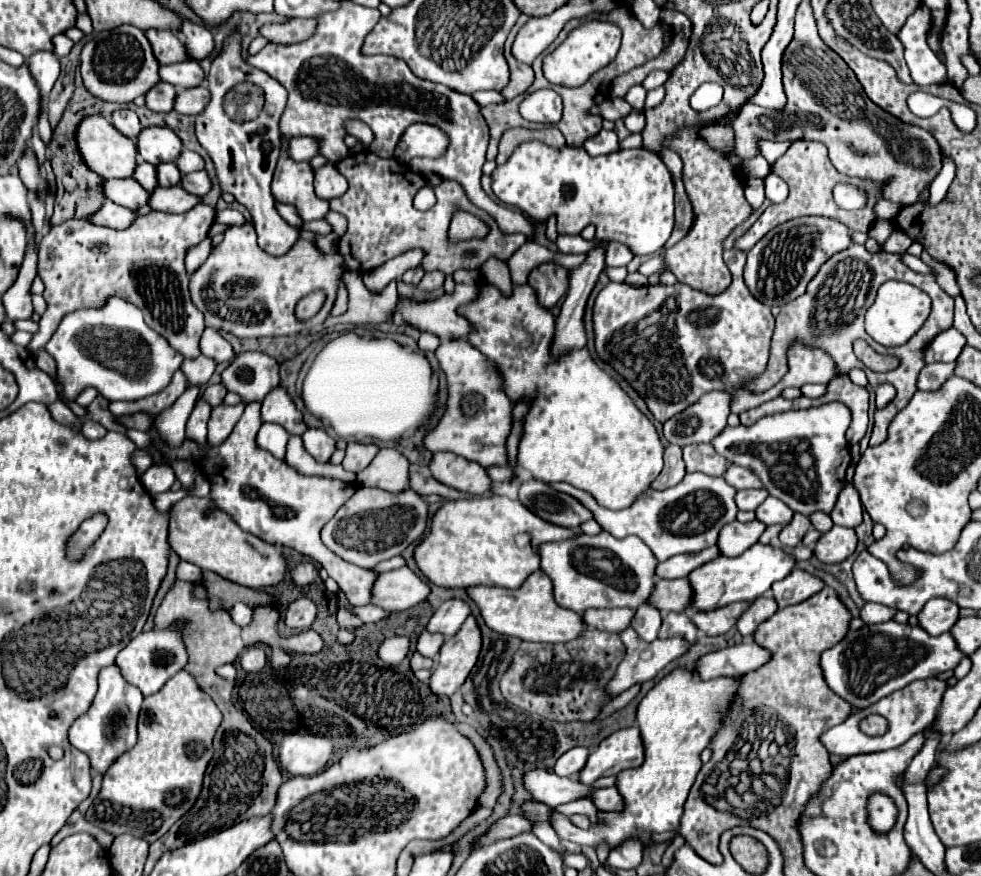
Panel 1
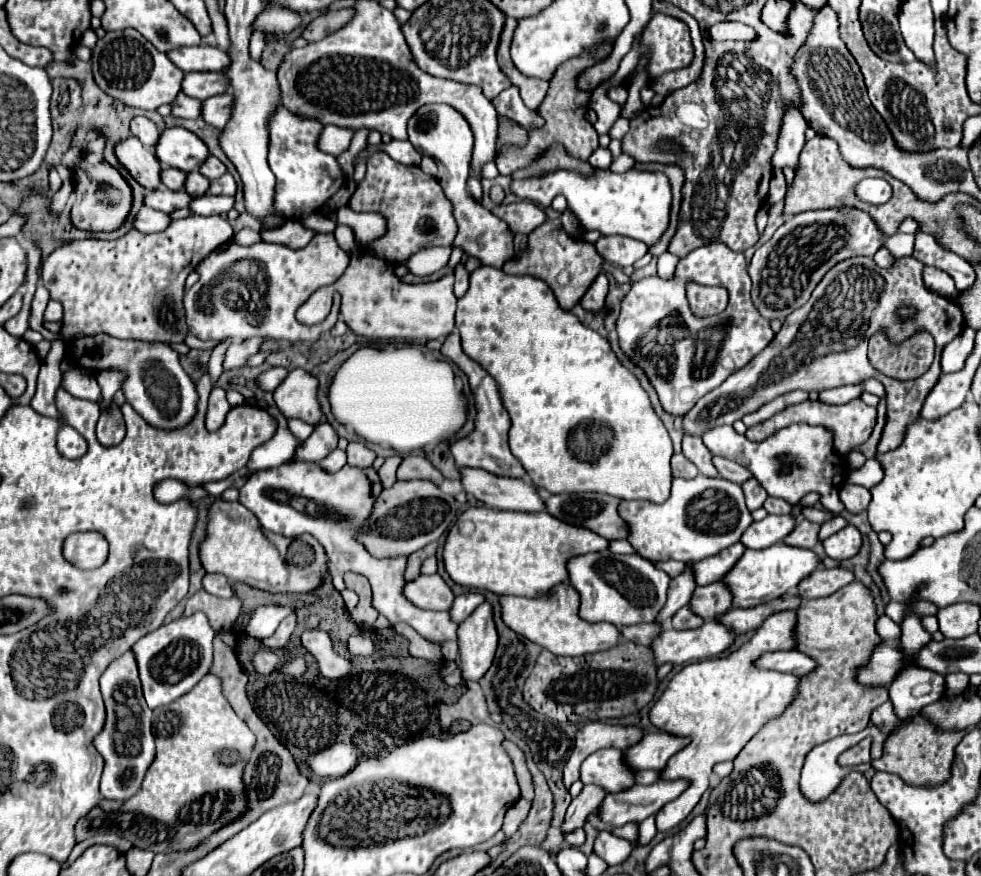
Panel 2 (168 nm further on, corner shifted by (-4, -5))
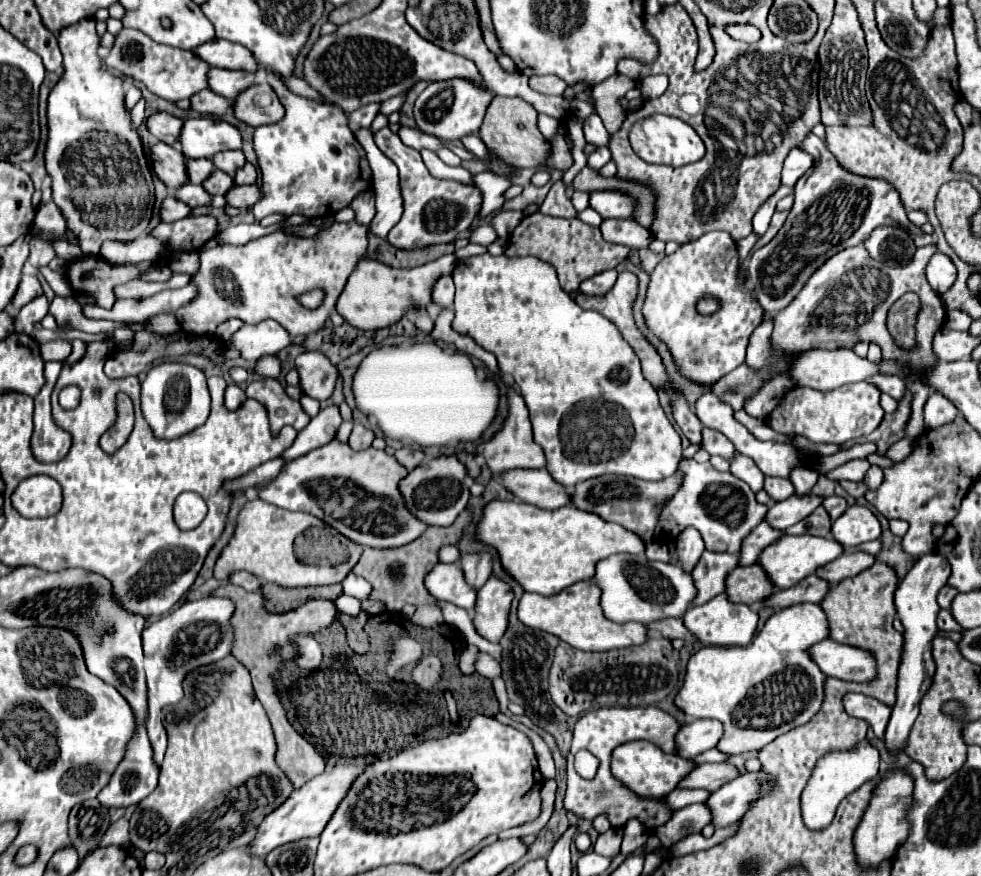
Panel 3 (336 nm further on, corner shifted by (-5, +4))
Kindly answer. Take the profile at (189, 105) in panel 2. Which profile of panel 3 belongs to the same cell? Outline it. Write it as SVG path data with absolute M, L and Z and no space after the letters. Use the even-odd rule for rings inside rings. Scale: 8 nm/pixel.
M202 90L200 94L196 94L196 98L192 98L192 108L200 114L210 114L210 116L224 116L232 112L232 100L214 94L212 90Z

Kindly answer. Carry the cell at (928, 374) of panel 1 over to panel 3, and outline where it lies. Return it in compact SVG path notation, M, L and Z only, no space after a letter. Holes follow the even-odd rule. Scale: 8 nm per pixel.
M930 394L926 406L924 406L924 426L928 430L936 430L940 426L946 426L958 418L956 406L948 402L946 398L940 398L940 394Z

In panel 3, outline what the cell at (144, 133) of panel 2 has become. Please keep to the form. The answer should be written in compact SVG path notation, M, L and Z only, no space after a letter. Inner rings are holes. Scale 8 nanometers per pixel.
M158 112L154 116L150 116L146 120L148 124L148 130L152 132L154 138L158 138L160 142L168 144L168 146L174 146L174 148L180 148L180 132L182 132L182 126L184 126L184 120L182 118L176 118L172 114L166 114L166 112Z

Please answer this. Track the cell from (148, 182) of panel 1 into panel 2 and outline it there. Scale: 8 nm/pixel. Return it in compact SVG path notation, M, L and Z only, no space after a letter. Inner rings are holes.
M161 167L161 185L165 185L167 189L179 191L183 189L183 171L173 169L173 167Z

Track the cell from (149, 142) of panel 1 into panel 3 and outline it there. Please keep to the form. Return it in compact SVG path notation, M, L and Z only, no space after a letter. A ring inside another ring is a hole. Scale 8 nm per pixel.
M218 118L184 120L184 134L180 146L186 158L212 158L224 150L242 148L242 132Z

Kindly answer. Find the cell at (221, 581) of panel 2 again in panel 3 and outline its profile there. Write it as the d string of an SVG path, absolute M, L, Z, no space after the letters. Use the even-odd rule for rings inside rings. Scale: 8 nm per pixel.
M236 572L236 574L230 578L230 582L246 588L248 592L256 592L256 590L260 590L260 586L262 586L262 580L260 580L258 576L250 574L250 572Z

